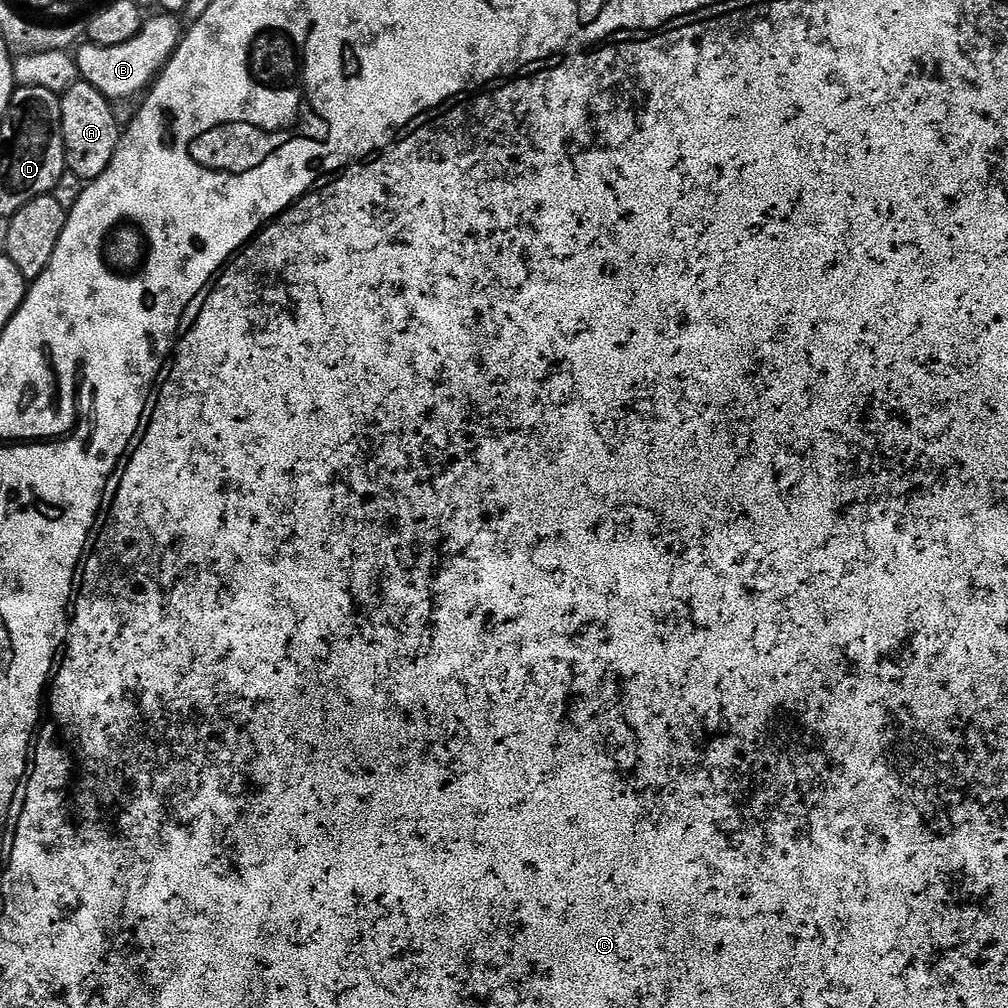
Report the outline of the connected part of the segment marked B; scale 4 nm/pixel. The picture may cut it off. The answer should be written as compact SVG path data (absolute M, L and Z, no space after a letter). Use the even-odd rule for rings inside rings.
M157 14L158 16L145 19L142 30L130 42L122 42L122 46L98 46L91 42L84 42L75 49L74 59L79 79L85 80L94 90L113 102L128 100L131 96L139 97L155 81L156 77L164 70L164 65L176 53L176 48L182 39L182 27L175 15Z

